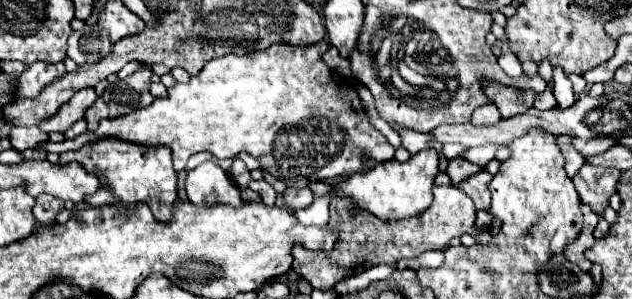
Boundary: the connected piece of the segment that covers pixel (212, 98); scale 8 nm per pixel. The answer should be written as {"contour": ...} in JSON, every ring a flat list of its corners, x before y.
{"contour":[[321,40,311,46,271,46,263,52,251,52,245,56,227,54,205,64,199,76,193,76,189,84,177,84,169,90,169,98,155,98,147,108,135,110,123,118,103,120,91,138,117,136,137,144,165,144,173,150,175,170,183,170,187,158,197,152,211,152,217,158,235,158,239,152,249,152,261,160,261,168,283,180,287,186,303,188,315,180,331,180,337,176,349,176,353,172,371,170,377,162,393,158,395,148,387,138,369,122,367,108,361,106,359,96,347,86,335,70,323,62,323,54,329,50,329,42]]}

